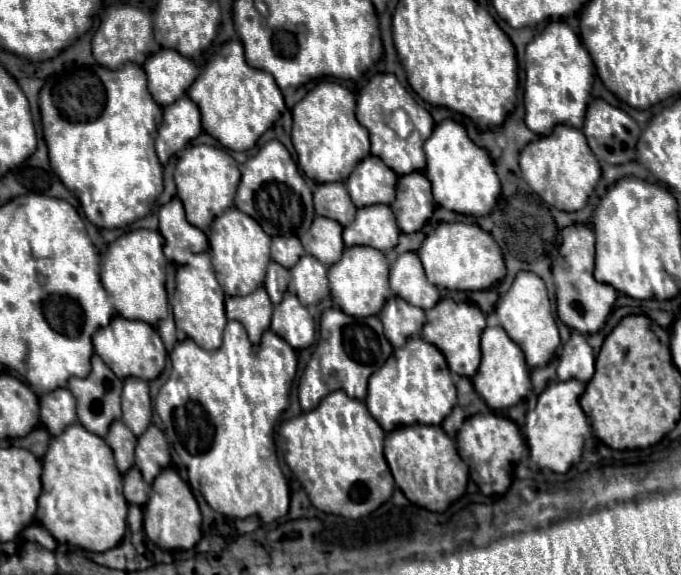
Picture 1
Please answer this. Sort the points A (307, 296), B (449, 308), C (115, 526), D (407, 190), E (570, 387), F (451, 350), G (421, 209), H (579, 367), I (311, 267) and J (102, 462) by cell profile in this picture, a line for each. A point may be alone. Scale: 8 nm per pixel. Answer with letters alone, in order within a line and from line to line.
A I
B F
C J
D G
E
H

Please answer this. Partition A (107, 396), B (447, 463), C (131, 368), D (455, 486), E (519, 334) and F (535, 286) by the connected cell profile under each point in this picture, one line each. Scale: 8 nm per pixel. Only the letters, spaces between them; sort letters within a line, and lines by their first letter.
A
B D
C
E F

